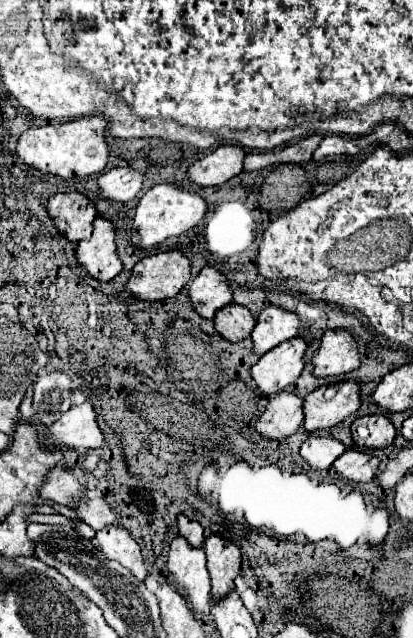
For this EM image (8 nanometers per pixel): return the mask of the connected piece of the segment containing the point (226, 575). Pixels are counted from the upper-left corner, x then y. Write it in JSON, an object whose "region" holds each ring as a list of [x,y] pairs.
{"region":[[[216,534],[206,536],[204,550],[208,556],[208,572],[212,576],[212,596],[222,598],[234,588],[232,580],[240,572],[240,550],[236,544]]]}

